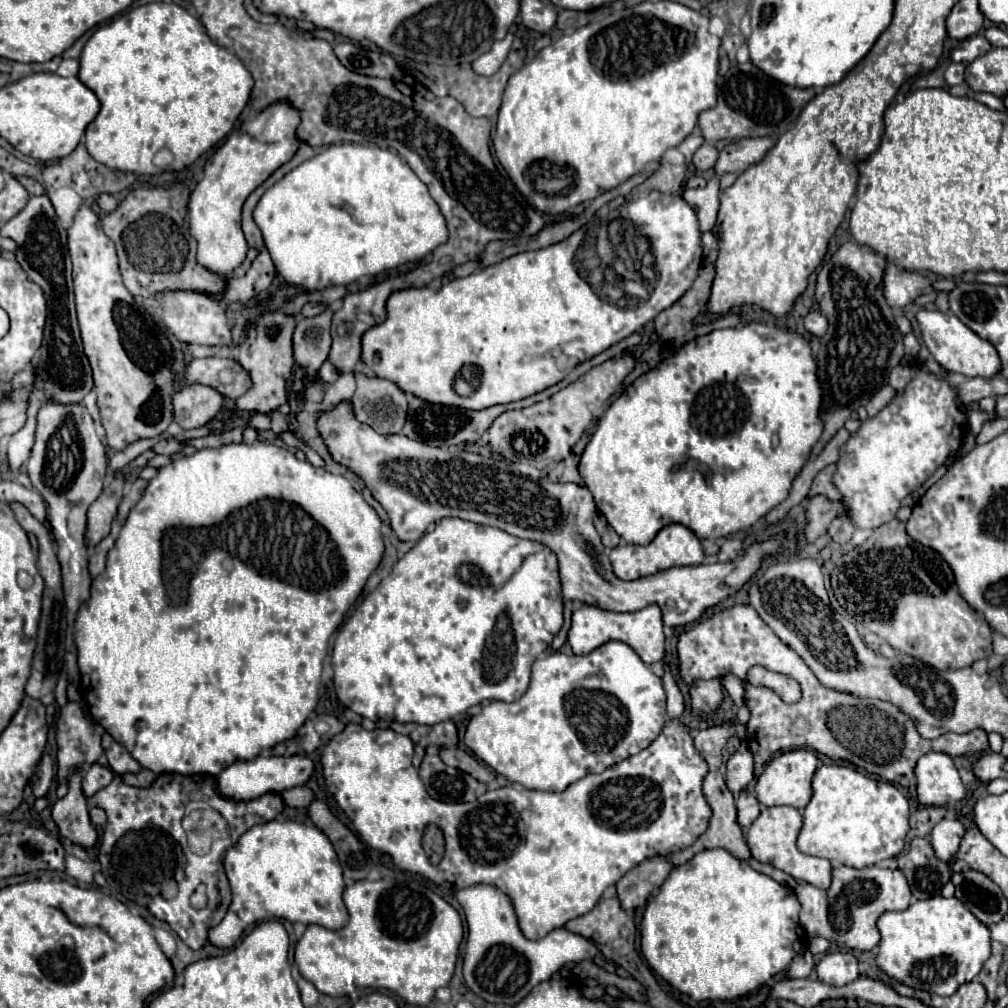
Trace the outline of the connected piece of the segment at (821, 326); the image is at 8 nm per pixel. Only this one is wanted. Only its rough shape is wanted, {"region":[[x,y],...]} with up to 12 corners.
{"region":[[821,312],[805,316],[805,330],[821,338],[827,330],[827,318]]}

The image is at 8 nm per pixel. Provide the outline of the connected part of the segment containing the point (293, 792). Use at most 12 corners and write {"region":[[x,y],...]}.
{"region":[[307,786],[285,790],[285,804],[305,808],[313,800]]}

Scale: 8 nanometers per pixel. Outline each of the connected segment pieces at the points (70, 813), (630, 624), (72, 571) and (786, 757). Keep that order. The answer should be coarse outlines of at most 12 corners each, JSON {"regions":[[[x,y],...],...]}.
{"regions":[[[71,774],[67,796],[53,806],[61,838],[81,848],[97,844],[81,792]],[[583,604],[567,642],[589,654],[609,640],[645,664],[663,660],[659,606],[623,614]],[[83,404],[39,410],[27,474],[49,506],[67,624],[89,596],[105,446]],[[775,756],[757,778],[763,806],[805,808],[817,756]]]}

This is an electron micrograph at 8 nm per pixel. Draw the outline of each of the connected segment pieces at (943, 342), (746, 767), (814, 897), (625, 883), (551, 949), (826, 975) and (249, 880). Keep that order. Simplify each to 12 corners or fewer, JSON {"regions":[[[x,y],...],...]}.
{"regions":[[[919,310],[921,338],[945,370],[999,374],[999,356],[953,312]],[[745,744],[727,760],[725,782],[737,796],[753,780],[753,756]],[[833,868],[795,888],[809,936],[875,948],[887,910],[905,910],[903,872]],[[649,858],[617,882],[625,912],[647,896],[669,876],[667,858]],[[461,888],[463,978],[515,1006],[567,962],[593,960],[565,928],[527,940],[509,896]],[[825,954],[815,966],[823,984],[845,986],[859,976],[853,954]],[[315,826],[249,828],[223,864],[231,948],[271,918],[339,930],[343,870]]]}

